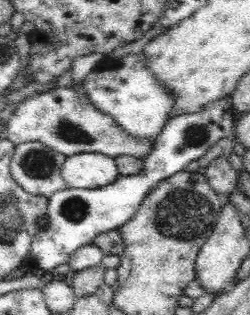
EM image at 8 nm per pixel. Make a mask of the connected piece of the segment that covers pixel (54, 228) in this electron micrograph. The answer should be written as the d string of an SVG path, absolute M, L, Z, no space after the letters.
M221 97L209 101L197 113L181 113L172 117L153 149L143 158L143 167L135 175L117 176L111 183L88 190L69 189L67 187L54 191L46 207L49 228L39 231L34 237L30 249L31 259L37 262L36 268L52 270L57 265L68 261L74 251L81 246L91 244L97 236L109 231L119 230L137 213L145 197L157 189L163 179L169 179L177 173L187 170L192 162L197 162L223 139L232 139L234 116L233 99Z

